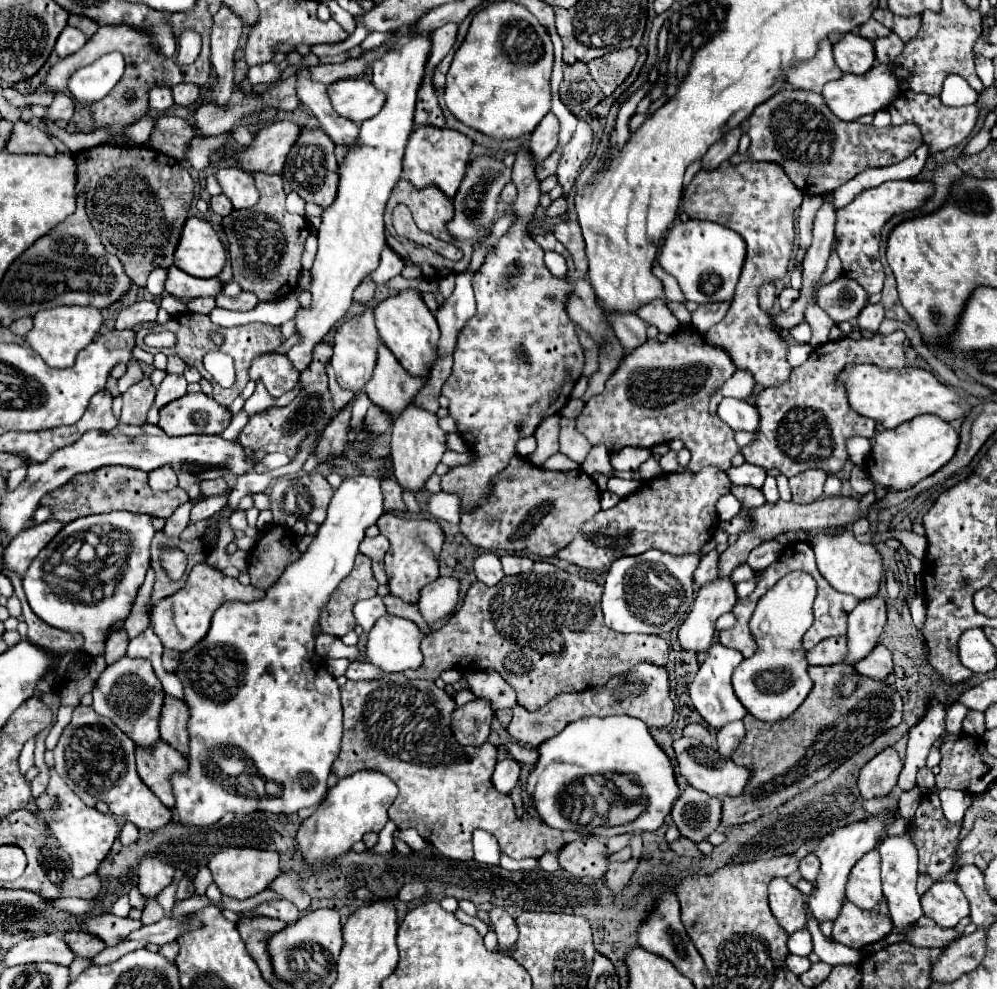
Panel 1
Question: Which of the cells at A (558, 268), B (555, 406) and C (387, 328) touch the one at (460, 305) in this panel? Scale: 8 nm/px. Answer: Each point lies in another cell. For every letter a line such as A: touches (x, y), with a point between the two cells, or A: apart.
A: apart
B: touches (470, 317)
C: touches (439, 331)

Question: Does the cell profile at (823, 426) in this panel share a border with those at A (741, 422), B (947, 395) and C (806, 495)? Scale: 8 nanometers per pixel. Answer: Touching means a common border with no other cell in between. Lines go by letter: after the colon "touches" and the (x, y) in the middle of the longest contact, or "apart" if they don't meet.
A: touches (758, 418)
B: touches (846, 389)
C: touches (808, 469)

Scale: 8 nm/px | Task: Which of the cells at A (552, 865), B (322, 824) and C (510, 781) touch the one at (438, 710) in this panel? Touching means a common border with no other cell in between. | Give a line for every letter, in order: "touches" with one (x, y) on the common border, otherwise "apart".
A: touches (547, 852)
B: touches (387, 777)
C: touches (493, 784)

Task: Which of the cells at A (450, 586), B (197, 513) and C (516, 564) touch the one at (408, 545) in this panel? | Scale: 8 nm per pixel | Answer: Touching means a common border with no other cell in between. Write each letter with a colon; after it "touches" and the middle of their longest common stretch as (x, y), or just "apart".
A: touches (425, 586)
B: apart
C: apart

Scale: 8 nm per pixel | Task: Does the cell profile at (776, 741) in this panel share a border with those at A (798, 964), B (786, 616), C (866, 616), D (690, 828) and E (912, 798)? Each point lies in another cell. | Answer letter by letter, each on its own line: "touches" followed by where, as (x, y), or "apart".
A: apart
B: touches (792, 711)
C: touches (848, 666)
D: touches (720, 814)
E: apart

